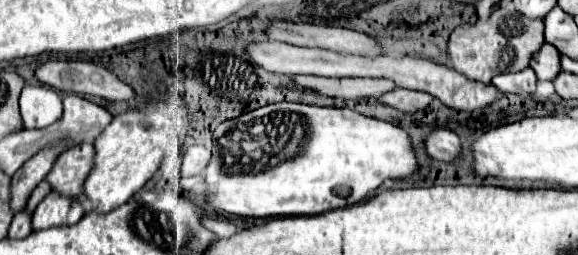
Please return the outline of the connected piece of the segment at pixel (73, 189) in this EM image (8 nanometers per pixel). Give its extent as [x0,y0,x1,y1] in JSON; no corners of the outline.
[46,143,94,197]

